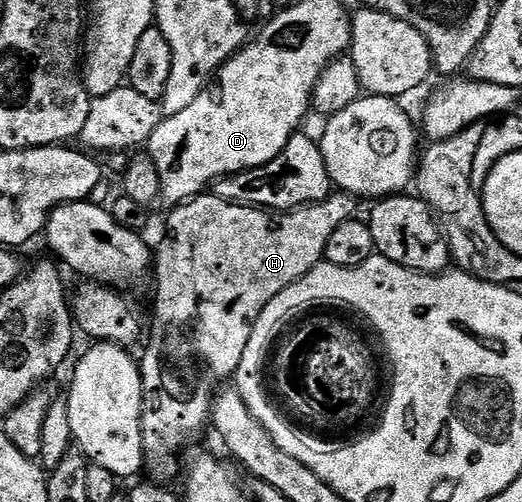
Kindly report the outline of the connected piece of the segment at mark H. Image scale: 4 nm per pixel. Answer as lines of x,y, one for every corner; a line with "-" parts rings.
335,191
333,194
327,198
327,200
321,200
320,202
316,202
315,204
305,204
302,208
293,208
291,212
275,212
271,214
269,211
260,209
260,208
249,208
248,206
244,206
243,204
233,204
232,202
224,202
220,197
215,196
212,192
203,193
200,196
196,196
190,201
185,201
184,203
177,205
171,212
173,212
166,224
166,230
164,232
164,238
159,242
158,248
156,244
156,251
152,256
152,284
154,280
154,284
158,287
158,297
154,300
154,316
158,319
158,324
163,328
166,333
163,334
162,340
158,340
155,344
150,344
146,348
146,353
143,356
140,356
140,367
142,369
142,451
144,453
144,468
148,473
150,471
149,479
154,482
170,482
166,480
170,480
174,476
174,471
178,468
178,455
181,454
182,451
185,450
186,447
189,446
193,440
198,440
202,436
202,431
205,428
208,428
208,425
212,420
212,409
214,406
214,397
216,395
216,389
223,383
221,382
225,376
235,375
238,372
238,367
240,366
240,360
244,358
244,349
248,346
248,338
252,338
252,330
256,326
256,322
258,320
263,319
266,307
269,305
273,305
275,303
276,294
280,294
280,290
284,290
288,286
292,286
292,282
296,282
300,278
304,278
304,274
308,274
311,270
316,267
316,265
323,263
326,247
328,246
328,238
332,238
332,234
336,231
336,226
344,226
344,222
348,222
349,220
355,219
356,213
354,212
358,208
359,201
355,199
353,196
347,196
345,192

